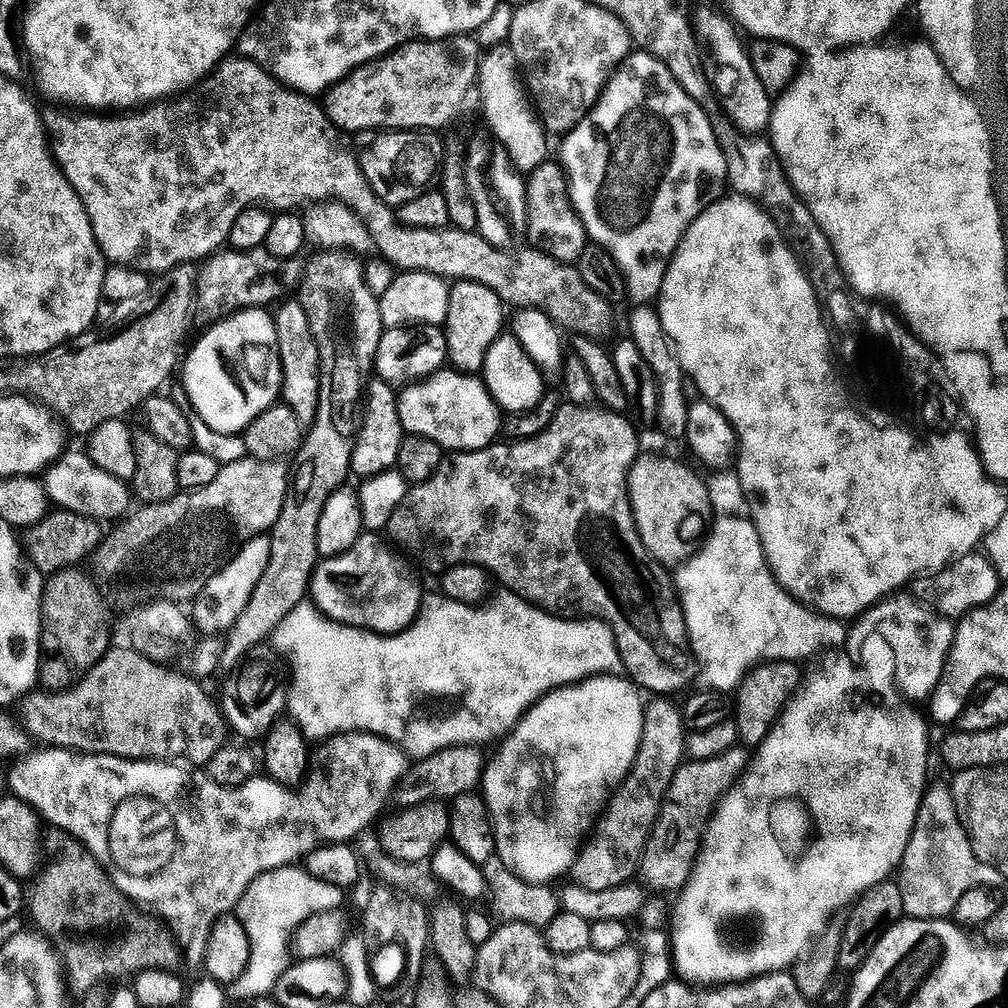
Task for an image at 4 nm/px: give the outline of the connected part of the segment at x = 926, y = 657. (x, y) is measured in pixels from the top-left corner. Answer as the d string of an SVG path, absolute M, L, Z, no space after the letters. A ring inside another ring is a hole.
M893 594L868 609L851 625L846 652L849 656L859 655L858 646L866 646L873 638L884 640L896 651L900 680L904 680L904 688L908 688L907 699L927 701L944 673L944 664L948 661L955 637L956 624L948 617L921 604L915 595Z

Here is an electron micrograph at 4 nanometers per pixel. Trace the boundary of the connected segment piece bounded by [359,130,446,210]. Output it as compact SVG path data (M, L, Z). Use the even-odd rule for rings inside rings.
M388 130L388 140L400 140L400 144L396 144L396 148L400 148L400 168L392 168L392 172L388 172L392 180L384 180L384 184L380 184L379 142L373 139L368 144L368 149L359 153L360 169L366 182L370 182L376 196L380 192L388 196L389 208L399 210L403 204L414 202L414 198L418 198L433 187L432 179L434 181L437 179L446 151L445 145L440 145L440 140L436 136L439 135L432 130L408 130L408 140L404 140L404 130Z

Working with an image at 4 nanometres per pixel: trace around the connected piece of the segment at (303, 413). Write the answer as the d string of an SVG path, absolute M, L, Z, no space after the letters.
M299 302L283 304L281 303L281 308L275 309L274 312L278 354L284 371L282 400L290 410L294 410L294 414L298 414L301 424L310 426L315 422L316 412L320 408L320 351L310 330L310 318L306 318L306 310L302 310Z

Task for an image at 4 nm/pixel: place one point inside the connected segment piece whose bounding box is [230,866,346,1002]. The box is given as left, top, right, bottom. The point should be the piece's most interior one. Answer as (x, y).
(276, 905)

